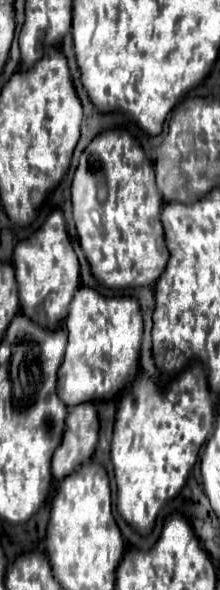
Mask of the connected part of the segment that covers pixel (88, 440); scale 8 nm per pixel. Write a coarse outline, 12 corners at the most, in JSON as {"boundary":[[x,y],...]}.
{"boundary":[[95,404],[67,412],[51,474],[59,482],[91,460],[99,434]]}

